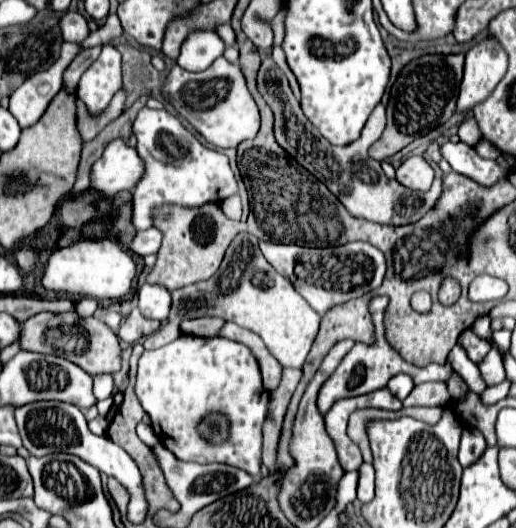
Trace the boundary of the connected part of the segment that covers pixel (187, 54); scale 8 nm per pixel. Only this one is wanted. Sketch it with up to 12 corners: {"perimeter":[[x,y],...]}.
{"perimeter":[[191,32],[177,64],[199,72],[223,56],[225,44],[215,32]]}

